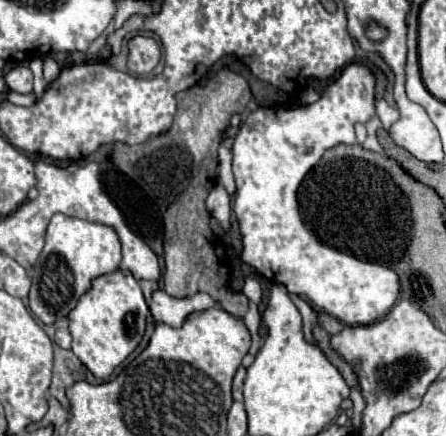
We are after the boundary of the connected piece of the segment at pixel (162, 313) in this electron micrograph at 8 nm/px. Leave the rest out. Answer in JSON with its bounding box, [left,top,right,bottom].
[150,290,216,328]

